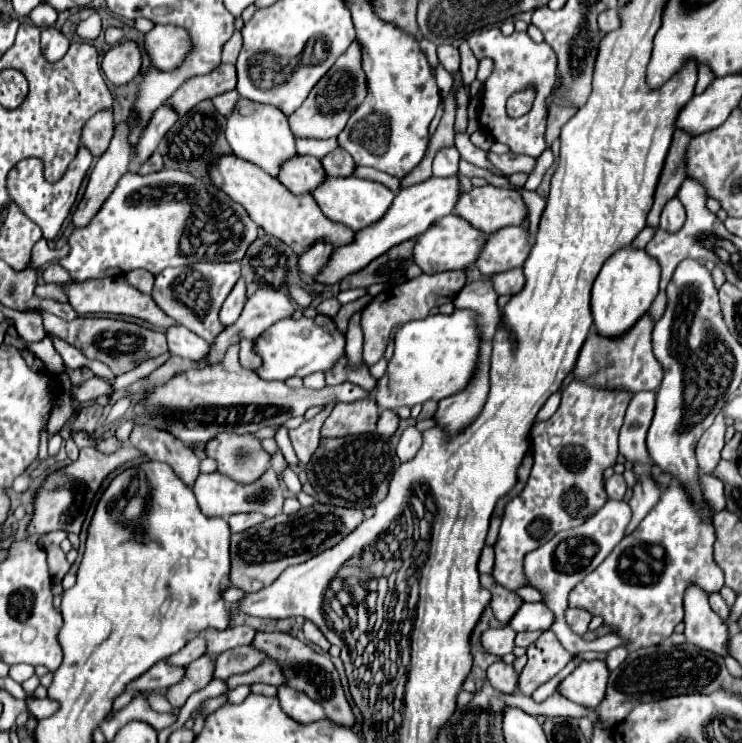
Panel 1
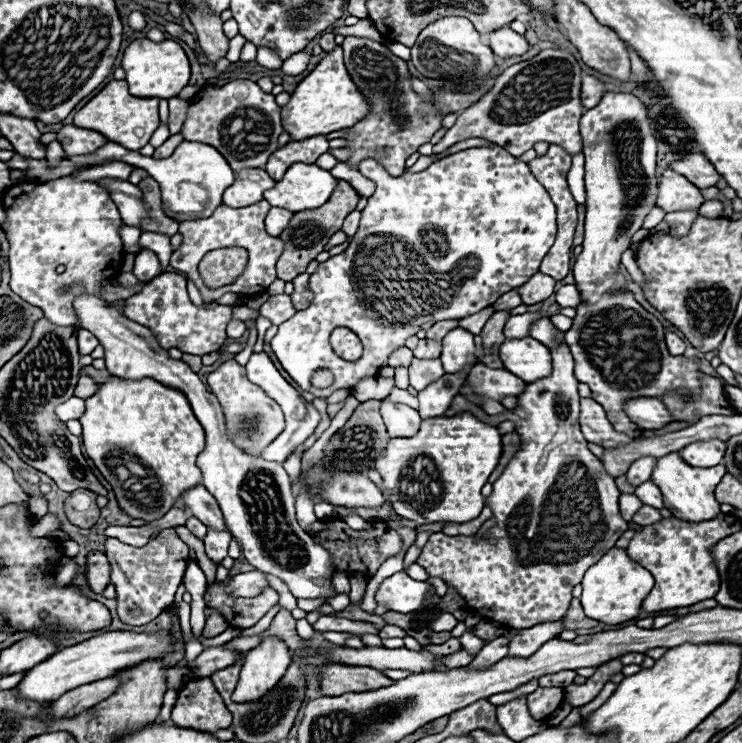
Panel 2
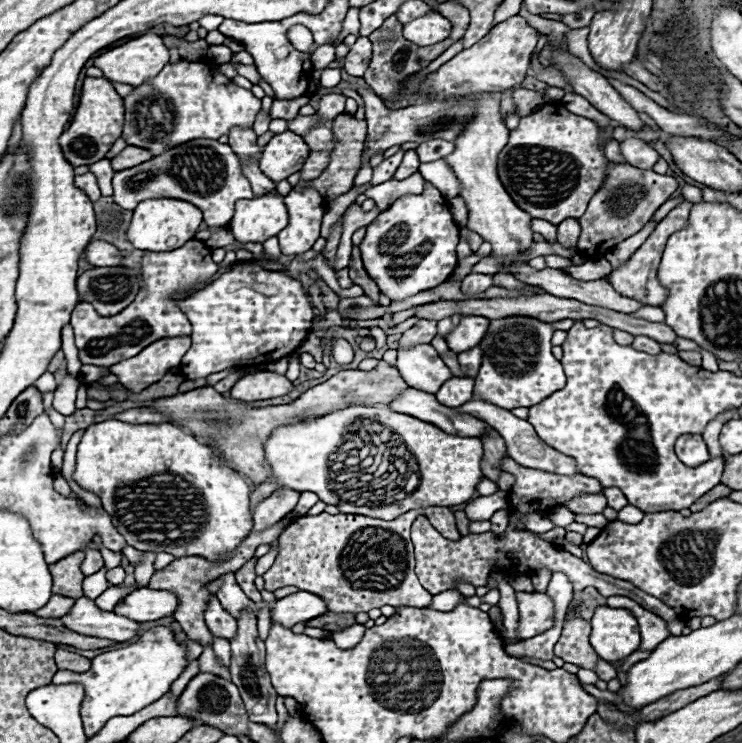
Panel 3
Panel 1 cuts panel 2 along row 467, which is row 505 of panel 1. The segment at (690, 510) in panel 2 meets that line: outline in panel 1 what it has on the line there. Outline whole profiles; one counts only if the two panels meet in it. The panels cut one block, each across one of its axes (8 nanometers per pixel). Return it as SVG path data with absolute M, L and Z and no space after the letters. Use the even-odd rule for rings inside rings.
M702 476L700 478L702 486L704 486L704 494L706 498L712 502L712 506L716 506L716 510L724 508L724 490L722 490L722 480L716 476ZM672 482L662 492L660 502L640 522L640 526L630 536L626 536L594 572L590 572L580 584L576 584L576 588L572 588L568 606L588 610L592 616L602 616L604 626L608 626L612 634L626 640L628 652L662 644L684 618L682 594L690 582L702 586L708 594L724 586L724 574L714 560L714 540L714 526L698 518L698 510L688 500L684 488L678 482Z

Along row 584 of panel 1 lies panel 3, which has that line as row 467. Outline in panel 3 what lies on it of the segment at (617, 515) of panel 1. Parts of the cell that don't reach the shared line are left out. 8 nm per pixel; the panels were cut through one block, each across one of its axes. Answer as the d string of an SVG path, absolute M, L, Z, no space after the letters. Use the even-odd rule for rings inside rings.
M470 400L462 406L458 406L456 410L460 410L462 414L472 414L474 418L480 418L482 422L488 422L488 426L492 426L506 442L508 446L508 456L512 460L516 460L518 464L526 466L526 468L536 468L536 470L542 470L542 472L554 472L554 474L564 474L564 476L574 476L578 474L576 470L576 464L574 464L574 458L566 456L566 454L560 454L558 450L552 450L548 444L544 444L532 424L528 420L522 420L522 418L516 418L510 410L504 410L504 408L498 408L498 406L492 406L492 404L486 404L482 400Z

